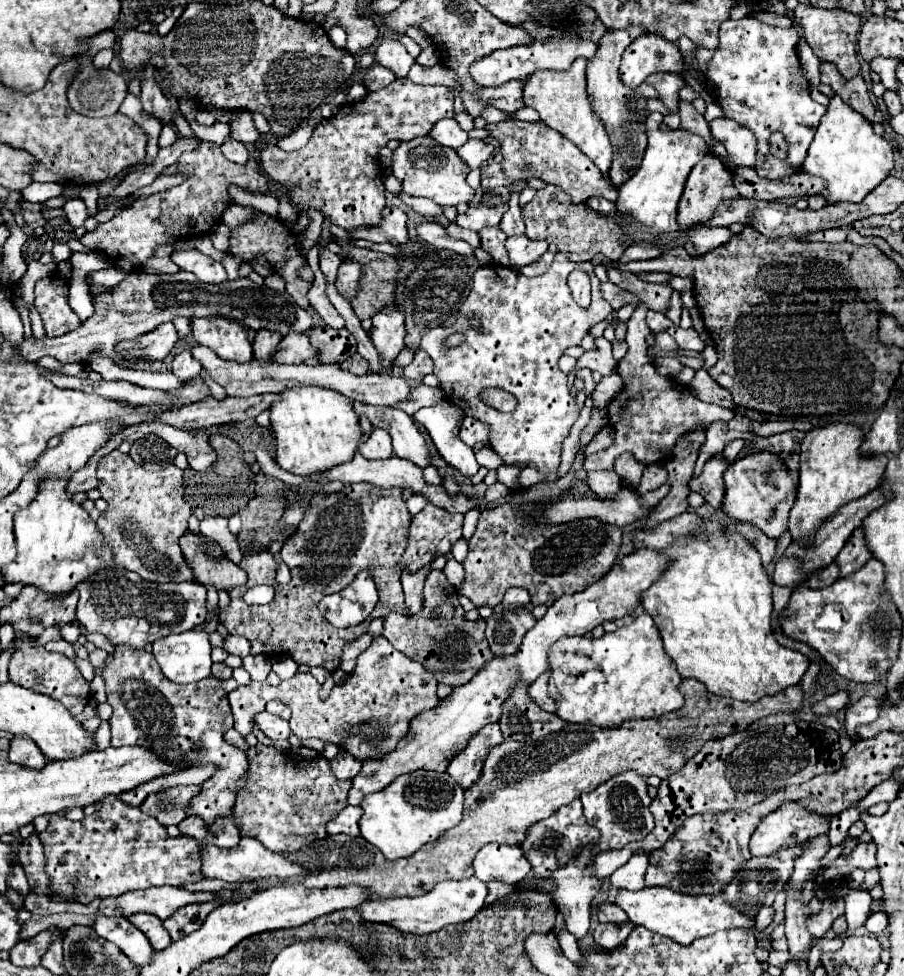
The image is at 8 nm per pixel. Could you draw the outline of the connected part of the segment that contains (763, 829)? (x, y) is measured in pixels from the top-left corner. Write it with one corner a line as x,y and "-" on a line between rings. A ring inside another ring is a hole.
789,802
789,804
783,804
781,808
777,808
775,812
767,814
761,820
761,824
757,826
757,830
751,836
749,850
751,850
751,856
773,856
781,848
797,846
797,844
809,840
811,836
819,836
823,832
829,832
829,818
827,816
809,812
803,806
799,806
795,802

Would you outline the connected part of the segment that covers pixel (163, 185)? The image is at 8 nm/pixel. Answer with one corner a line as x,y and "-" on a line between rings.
161,174
161,176
155,178
153,184
135,190
135,192
133,192
133,198
147,198
147,196
151,196
151,194
155,194
155,192
167,190
167,188
171,188
171,186
175,186
175,184
181,184
181,182
183,182
183,176
179,176
179,174
175,174
175,176
165,176
165,174

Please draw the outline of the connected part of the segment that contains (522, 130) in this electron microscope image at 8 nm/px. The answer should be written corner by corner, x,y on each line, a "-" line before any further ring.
511,118
497,124
487,124
485,130
489,132
489,136
499,140
503,162
481,166
483,192
507,188
521,178
541,178
547,184
555,184
565,190
571,196
573,204
585,204
591,196
603,196
611,202
617,200
617,190
611,188
611,182
603,178
599,168
571,140
547,128
543,122
521,122

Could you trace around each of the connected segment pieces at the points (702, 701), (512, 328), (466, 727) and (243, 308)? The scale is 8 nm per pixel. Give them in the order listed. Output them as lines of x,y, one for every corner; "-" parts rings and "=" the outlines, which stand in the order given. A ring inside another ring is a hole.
685,678
679,686
681,694
685,696
685,706
681,710
675,710
671,714
663,714
657,718
637,718
637,720
625,720
621,726
613,726
613,728
601,728
601,726
593,726
593,724
567,724
563,730
547,734
543,740
531,742
531,744
523,744
523,742
503,742
495,748
491,748
485,764
483,764
483,772
479,776
479,780
465,790
465,810
463,810
463,820
443,832
437,840
425,844
423,848
419,848
413,856
407,858
397,858
397,860
387,860
383,858
383,854
373,846
367,844
367,840
363,840
363,836
347,836
347,834
335,834
335,836
325,836
323,840
315,840
311,844
301,846
297,852
289,852
285,854
287,858
295,860
299,866
303,866
307,870
309,876
301,876
295,880
251,880
251,882
241,882
241,890
217,890
215,898
209,902
199,902
199,904
187,904
183,908
179,908
173,916
169,916
163,924
165,928
171,932
173,940
181,940
183,936
187,936
189,932
201,928
201,924
205,922
207,914
211,910
215,910
217,906
225,904
225,902
233,902
237,896
251,896
259,890
271,888
271,886
281,886
281,884
305,884
307,888
327,888
327,886
349,886
349,884
357,884
361,888
367,890
369,900
387,900
387,898
403,898
403,896
423,896
427,894
437,882
443,880
463,880
469,878
473,874
473,858
479,852
481,846
489,844
489,842
497,842
497,844
521,844
523,836
527,834
527,828
547,816
551,816
551,812
555,812
559,806
565,806
569,802
573,802
575,798
579,798
583,792
591,792
593,788
597,788
599,784
603,784
603,780
609,780
611,776
625,772
625,770
637,770
641,776
659,776
659,778
667,778
671,774
681,772
681,768
685,766
685,762
695,756
701,746
709,740
719,740
727,734
735,734
747,728
747,724
751,724
751,720
759,720
763,716
775,714
775,712
793,712
799,710
803,704
803,690
801,686
791,686
775,696
765,696
759,702
737,702
731,698
719,698
717,696
717,706
715,702
709,700
709,692
705,690
705,686
693,678
=
559,252
555,254
555,260
549,266
549,270
541,276
535,276
535,278
527,278
521,272
517,272
513,268
505,268
505,266
499,266
499,268
497,266
483,266
473,276
471,294
467,296
465,304
461,306
457,322
453,326
447,326
447,328
443,328
443,326
431,328
421,340
421,350
425,350
431,356
433,364
435,364
433,372
439,378
441,388
445,390
447,398
453,404
459,404
459,408
463,408
463,412
467,416
479,418
481,422
487,422
491,426
491,434
489,434
491,448
501,456
501,460
505,464
535,468
537,472
543,474
545,484
551,484
557,480
563,440
569,436
571,426
579,418
579,406
569,390
567,374
563,374
557,368
557,360
563,356
565,348
577,346
581,342
581,338
589,332
591,326
595,326
601,320
607,320
609,314
613,312
613,308
601,296
599,284
601,282
593,274
591,262
571,262
567,256
563,256
-
573,270
583,270
591,278
593,300
591,300
589,308
577,306
571,298
571,292
567,286
567,276
-
471,316
479,318
479,322
481,322
479,330
469,324
-
459,330
467,336
467,340
457,348
445,350
441,346
443,338
449,336
451,332
459,332
-
487,388
501,388
501,390
513,394
517,398
517,408
507,414
507,412
499,412
499,410
487,406
481,400
481,392
=
641,548
625,558
621,558
603,580
587,586
583,592
561,596
559,600
549,606
547,614
537,620
537,624
525,634
525,640
517,652
517,656
507,658
493,658
487,662
471,682
455,688
451,696
447,696
439,708
421,712
417,720
411,720
411,736
399,744
391,756
385,756
379,764
363,764
361,772
353,778
353,788
349,790
349,804
361,804
361,800
377,790
389,786
397,776
427,768
443,772
449,760
461,752
469,738
483,726
497,722
501,716
501,702
507,698
509,688
515,684
517,678
523,678
525,684
531,684
541,672
549,668
549,648
563,636
583,636
589,634
597,624
605,620
615,620
625,614
631,614
641,604
641,594
663,574
667,558
663,552
653,548
=
131,272
123,282
119,282
115,288
109,288
99,294
91,294
95,314
85,320
77,330
67,332
65,336
57,338
45,338
43,342
37,342
35,338
23,340
19,350
29,358
37,360
39,356
53,356
59,362
89,362
89,356
95,352
101,352
109,356
117,366
127,364
139,364
147,362
143,358
135,356
123,356
117,352
117,344
121,340
135,340
147,332
153,332
159,324
169,322
177,316
223,316
235,322
241,322
249,330
269,330
277,332
281,336
293,332
309,332
313,324
313,316
293,306
293,298
287,292
275,292
267,286
253,284
249,278
237,278
233,282
223,284
203,284
191,272
177,272
177,274
145,274
145,272

